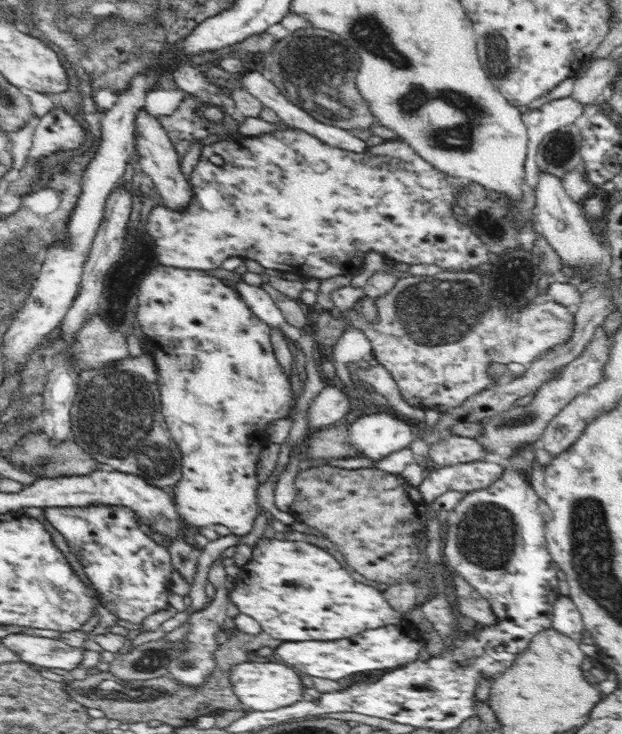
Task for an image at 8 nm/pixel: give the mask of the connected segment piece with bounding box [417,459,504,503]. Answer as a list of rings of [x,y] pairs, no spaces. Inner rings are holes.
[[[494,459],[440,467],[424,478],[417,488],[422,499],[431,503],[448,490],[469,493],[486,488],[501,475],[501,472],[504,472],[504,469],[500,461]]]

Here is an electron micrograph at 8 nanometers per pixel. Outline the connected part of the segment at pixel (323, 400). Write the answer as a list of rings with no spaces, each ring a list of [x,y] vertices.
[[[326,385],[310,406],[307,430],[312,432],[324,426],[337,425],[352,416],[350,396],[340,388]]]

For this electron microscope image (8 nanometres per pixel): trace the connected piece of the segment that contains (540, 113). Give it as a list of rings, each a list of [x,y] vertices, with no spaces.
[[[576,101],[576,108],[564,108],[564,102],[543,103],[538,109],[526,111],[522,119],[528,135],[526,159],[524,160],[524,180],[525,184],[534,189],[538,186],[538,172],[536,164],[536,154],[539,144],[544,137],[563,126],[572,124],[572,120],[577,120],[582,116],[582,110]]]

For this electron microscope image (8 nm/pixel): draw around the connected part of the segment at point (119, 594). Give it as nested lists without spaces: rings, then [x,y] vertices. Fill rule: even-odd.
[[[123,506],[48,507],[42,513],[64,536],[83,566],[90,584],[100,597],[102,611],[111,612],[132,624],[142,624],[147,616],[166,608],[171,570],[168,548],[158,545],[139,526],[137,516]]]

